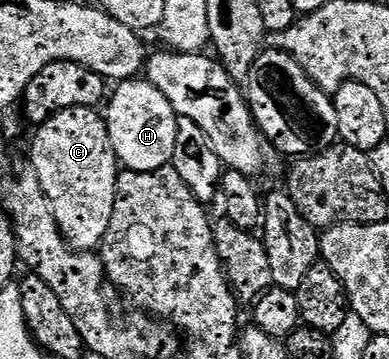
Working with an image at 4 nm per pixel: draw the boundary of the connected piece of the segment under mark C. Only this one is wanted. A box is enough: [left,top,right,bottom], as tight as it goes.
[30,108,118,250]

